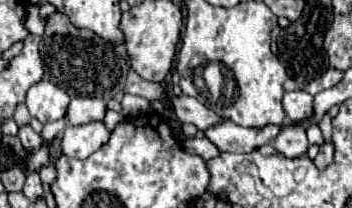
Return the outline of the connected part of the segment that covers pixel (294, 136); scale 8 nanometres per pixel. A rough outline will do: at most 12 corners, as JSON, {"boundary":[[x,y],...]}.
{"boundary":[[302,123],[282,127],[272,143],[284,157],[302,157],[308,149]]}

